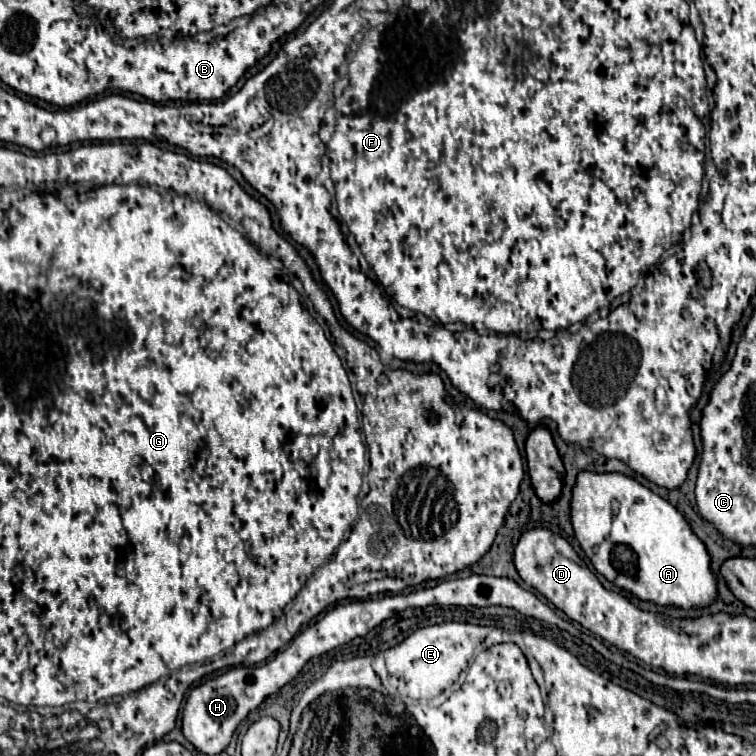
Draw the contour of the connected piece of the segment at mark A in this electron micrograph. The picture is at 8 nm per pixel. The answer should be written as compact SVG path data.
M578 472L576 484L572 488L570 518L576 540L584 554L590 558L594 568L610 582L614 580L618 588L632 592L640 600L648 600L660 606L696 608L714 600L716 580L710 572L710 556L706 546L698 540L684 516L668 500L654 494L634 478L628 478L620 472Z

